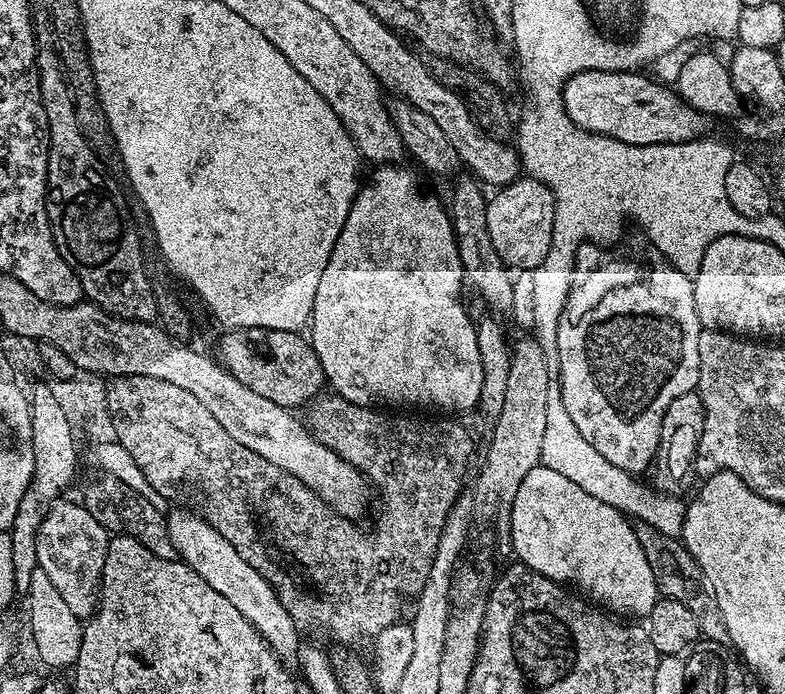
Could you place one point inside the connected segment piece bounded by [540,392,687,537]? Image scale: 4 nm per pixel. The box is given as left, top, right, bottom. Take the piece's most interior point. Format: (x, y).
(564, 449)

